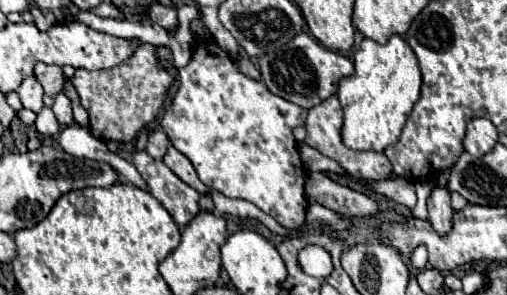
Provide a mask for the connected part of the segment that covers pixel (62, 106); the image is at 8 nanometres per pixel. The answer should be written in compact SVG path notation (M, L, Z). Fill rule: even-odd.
M60 92L56 98L54 98L54 106L52 106L54 114L56 114L56 120L62 124L62 126L74 126L74 118L72 118L72 106L70 106L70 100L66 98L64 92Z

